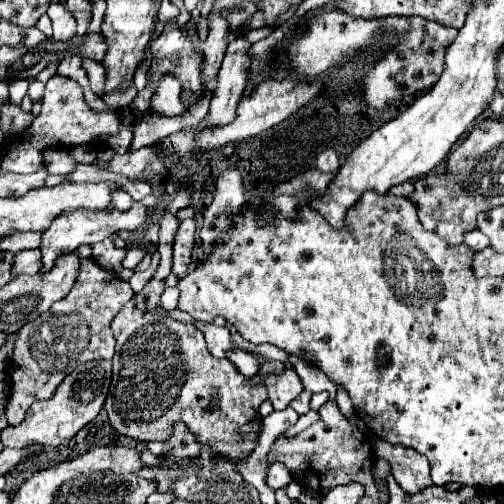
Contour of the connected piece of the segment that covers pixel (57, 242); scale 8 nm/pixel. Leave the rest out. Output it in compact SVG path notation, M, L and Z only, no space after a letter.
M136 201L132 205L130 211L118 211L114 209L112 213L106 213L106 211L86 211L86 209L78 209L78 211L66 211L62 215L58 215L52 225L42 233L42 245L40 245L40 251L42 251L42 261L44 261L44 267L40 273L48 273L56 259L60 255L66 255L66 253L72 253L76 251L80 245L94 245L106 237L110 237L112 233L116 233L118 229L126 229L126 231L136 231L146 219L146 207L142 207L140 201Z

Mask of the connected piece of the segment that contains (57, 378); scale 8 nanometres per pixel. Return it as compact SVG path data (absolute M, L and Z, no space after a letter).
M82 259L80 273L78 273L78 279L76 279L72 291L64 299L54 303L50 307L50 311L40 315L40 319L32 321L32 323L26 323L18 331L18 337L16 337L16 343L14 343L14 351L12 351L10 363L6 367L6 375L8 375L8 381L10 381L10 397L8 397L8 405L6 405L8 425L22 423L24 417L26 417L26 411L30 409L30 405L34 401L50 399L54 395L56 387L68 375L68 371L74 371L80 363L86 363L86 361L92 361L92 359L112 359L114 347L116 347L116 339L112 335L110 323L116 317L116 313L133 296L134 292L129 283L120 279L114 271L104 271L92 259Z

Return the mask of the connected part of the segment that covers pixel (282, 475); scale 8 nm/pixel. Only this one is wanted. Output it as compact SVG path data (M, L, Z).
M272 463L270 471L268 471L268 477L266 477L268 487L272 487L276 491L280 487L286 487L290 481L292 481L290 471L286 467L282 467L282 463Z

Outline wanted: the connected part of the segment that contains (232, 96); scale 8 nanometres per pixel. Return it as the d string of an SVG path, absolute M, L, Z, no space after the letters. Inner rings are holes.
M238 35L226 49L226 57L222 61L222 69L218 73L218 85L214 89L210 111L198 123L198 127L218 127L230 123L236 117L236 103L244 93L244 81L248 73L248 49L250 43L244 35Z

